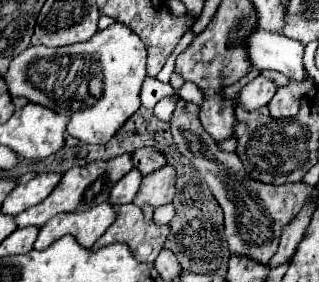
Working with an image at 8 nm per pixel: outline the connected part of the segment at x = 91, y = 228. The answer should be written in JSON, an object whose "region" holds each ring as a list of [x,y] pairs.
{"region":[[[100,203],[98,207],[82,213],[60,213],[40,229],[34,249],[46,249],[66,233],[74,235],[80,245],[92,247],[102,237],[102,233],[112,225],[114,213],[116,209],[110,203]]]}

